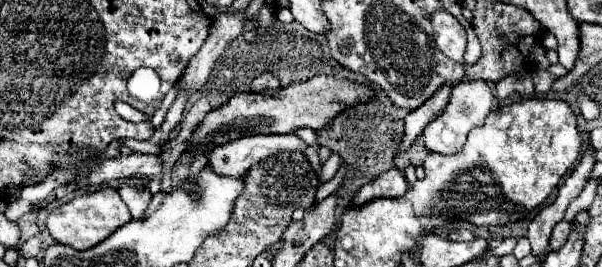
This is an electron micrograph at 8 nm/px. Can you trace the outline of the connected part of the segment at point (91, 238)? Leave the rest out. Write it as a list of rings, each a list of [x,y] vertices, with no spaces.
[[[102,188],[84,196],[76,196],[64,204],[60,204],[58,208],[54,208],[48,216],[48,232],[50,236],[66,246],[72,246],[74,250],[88,250],[96,244],[100,244],[102,240],[106,240],[114,230],[118,230],[120,226],[124,226],[126,222],[130,222],[130,210],[128,206],[122,202],[120,194],[116,188]]]

